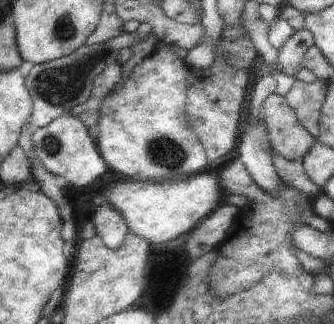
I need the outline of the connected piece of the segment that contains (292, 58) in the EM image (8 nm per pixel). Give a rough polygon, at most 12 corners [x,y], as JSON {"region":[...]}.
{"region":[[295,31],[279,49],[280,71],[296,77],[313,35]]}

